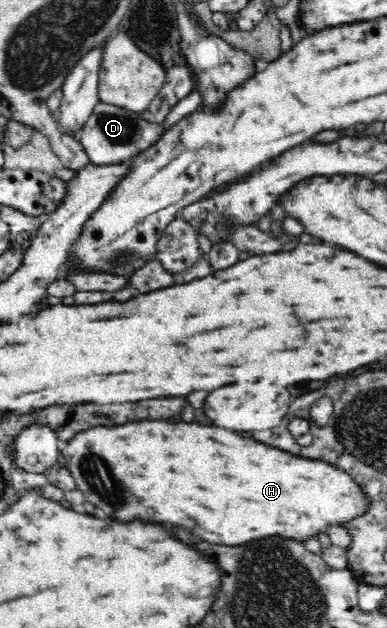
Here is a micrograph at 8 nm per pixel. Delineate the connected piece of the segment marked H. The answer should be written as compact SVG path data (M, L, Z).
M143 420L113 428L89 428L61 444L58 460L65 463L86 502L101 508L107 518L117 518L121 522L171 522L185 526L211 544L223 546L241 546L267 536L285 536L305 542L307 538L327 532L329 526L347 524L370 508L365 491L353 482L350 474L324 460L291 456L289 452L243 438L231 430L199 426L195 422L173 424L165 420Z

